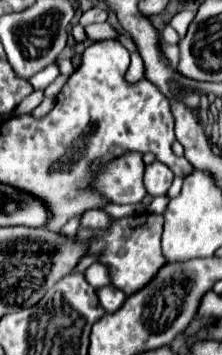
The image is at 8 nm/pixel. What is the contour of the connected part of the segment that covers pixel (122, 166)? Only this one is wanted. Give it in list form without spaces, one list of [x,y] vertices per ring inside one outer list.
[[[124,155],[116,159],[104,175],[96,175],[96,179],[100,179],[100,191],[108,191],[108,199],[112,199],[112,203],[126,205],[140,203],[146,197],[142,175],[142,155]]]

